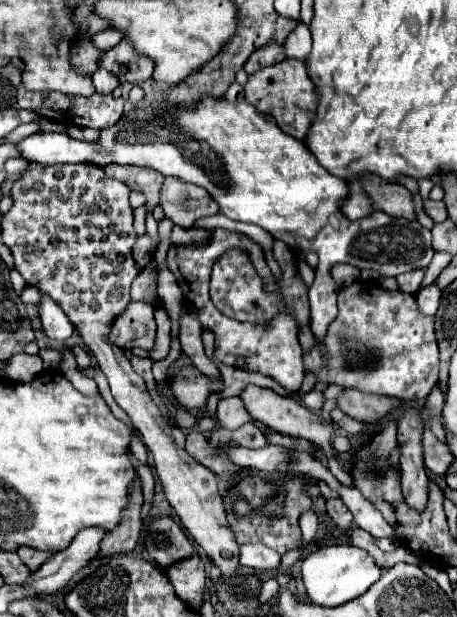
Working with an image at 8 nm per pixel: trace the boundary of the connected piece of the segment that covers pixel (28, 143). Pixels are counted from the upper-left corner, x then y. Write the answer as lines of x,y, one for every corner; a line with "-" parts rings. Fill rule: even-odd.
203,94
195,110
183,110
179,108
177,102
167,102
167,98
155,98
151,102
145,102
143,106
129,108
115,126
101,130
97,142
75,140
59,132
49,132
49,134
39,132
17,142
17,150
21,158
25,158
27,162
43,162
43,164
89,162
97,166
129,164
129,166
153,168
163,176
175,176
205,188
227,218
257,224
265,228
275,240
283,240
293,250
299,248
303,252
317,252
319,272
315,272
315,282
309,288
309,302
311,302
311,332
319,340
323,340
329,324
337,318
339,287
331,280
331,274
329,274
329,268
333,264
349,262
357,266
359,270
371,268
371,270
379,270
381,276
399,276
415,268
427,268
435,254
431,246
431,232
423,228
417,220
407,222
405,218
391,218
387,214
381,214
379,210
375,210
371,216
357,222
347,220
337,208
337,202
343,200
347,194
347,182
333,178
333,174
329,174
317,162
317,158
307,150
303,142
281,132
271,116
261,114
245,100
231,104
225,98
217,98
217,96
213,98
211,94

